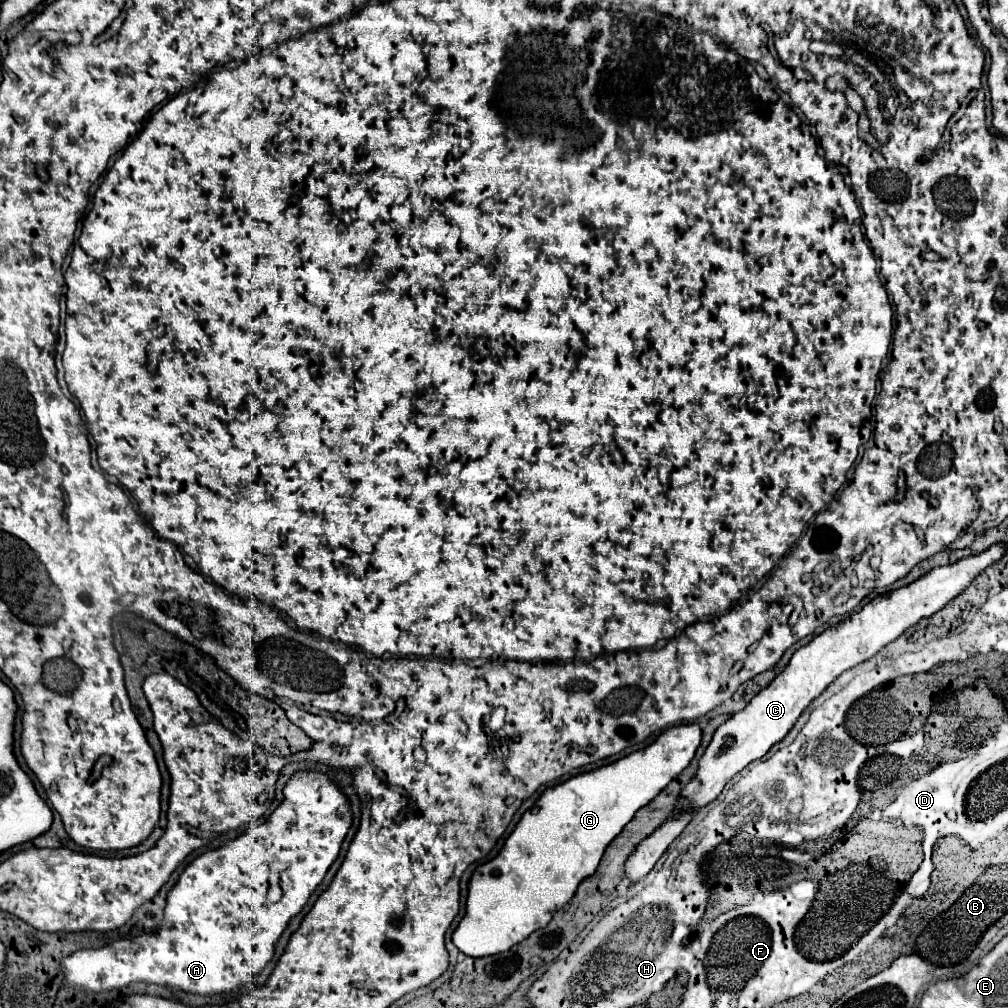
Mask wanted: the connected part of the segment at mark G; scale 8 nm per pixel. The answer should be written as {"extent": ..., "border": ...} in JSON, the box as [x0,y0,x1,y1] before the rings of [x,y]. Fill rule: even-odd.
{"extent":[452,724,702,958],"border":[[[680,724],[664,730],[650,746],[636,750],[612,764],[596,768],[592,772],[578,774],[554,788],[548,788],[538,802],[522,816],[514,832],[506,838],[506,848],[500,854],[478,866],[468,884],[466,916],[452,934],[454,946],[472,958],[492,956],[506,952],[514,944],[528,938],[534,930],[544,928],[556,910],[560,910],[576,892],[580,880],[592,876],[606,850],[606,846],[622,832],[622,828],[634,818],[634,814],[658,796],[662,788],[670,784],[694,758],[696,748],[702,742],[702,730],[698,724]]]}

